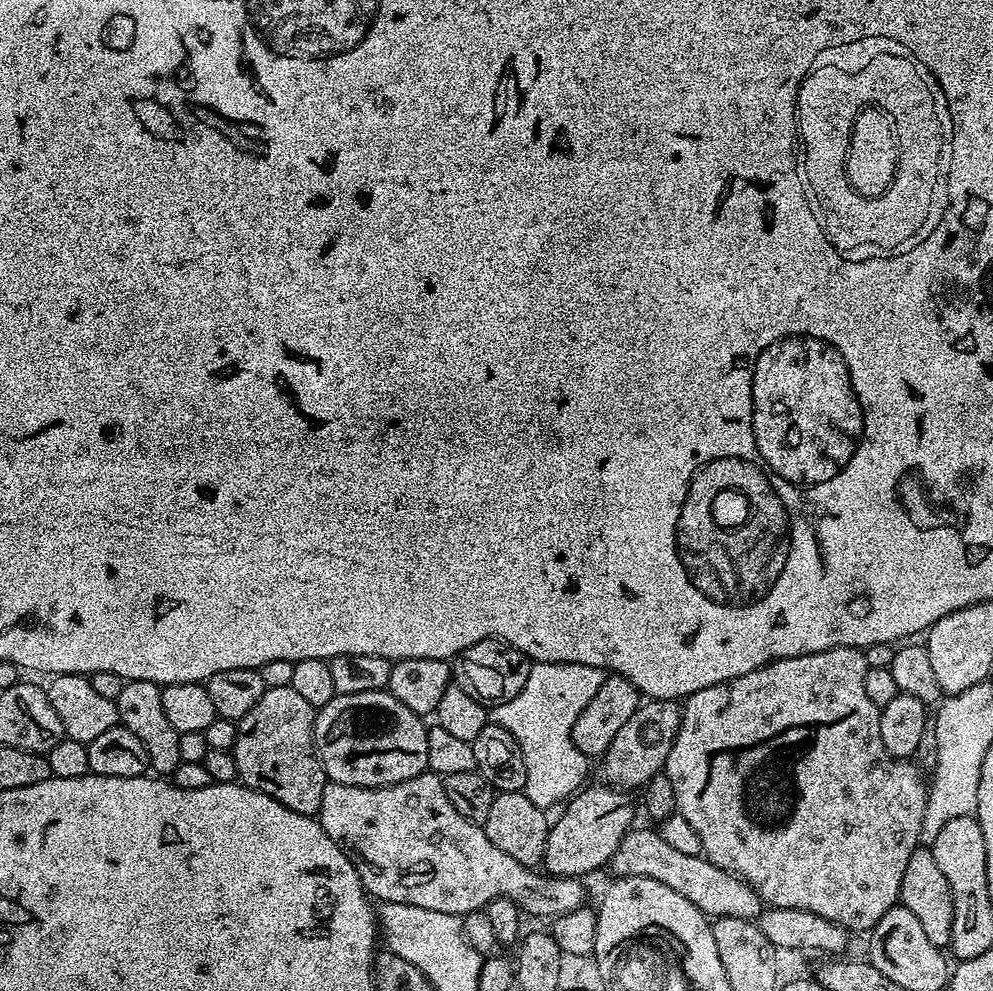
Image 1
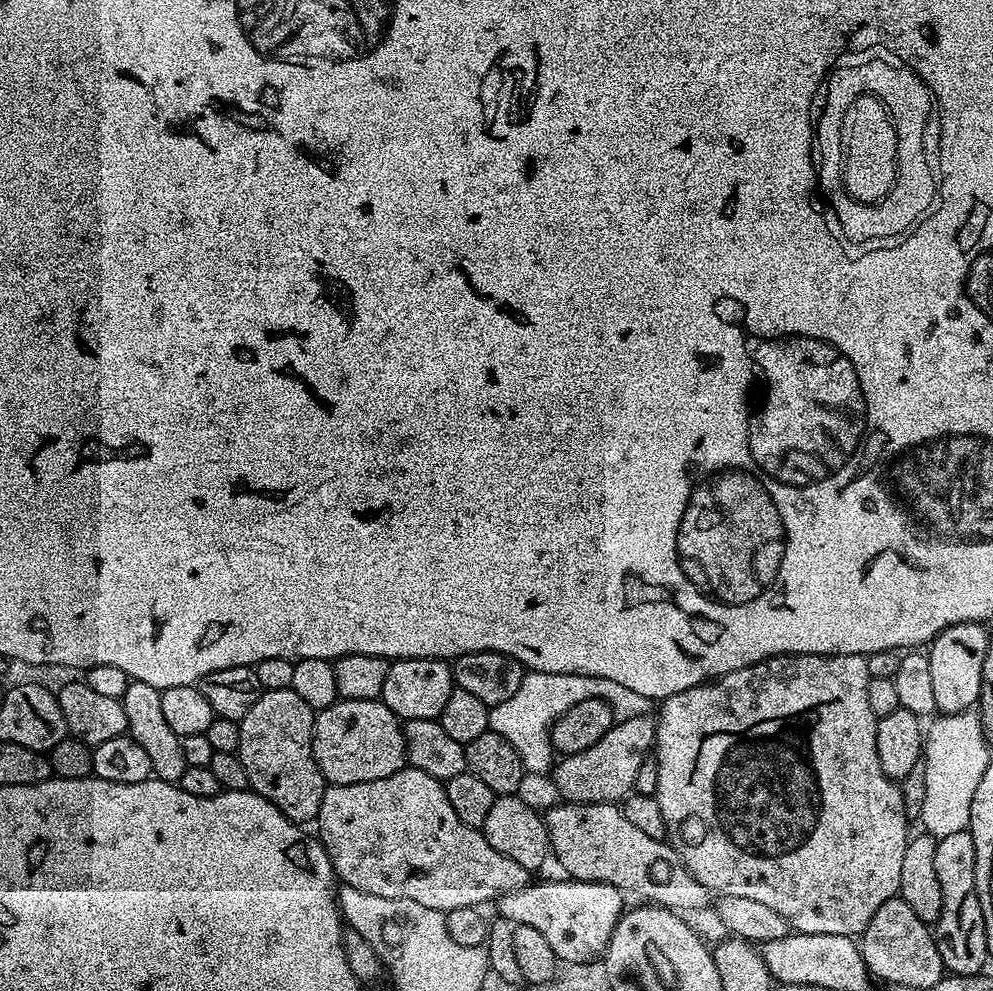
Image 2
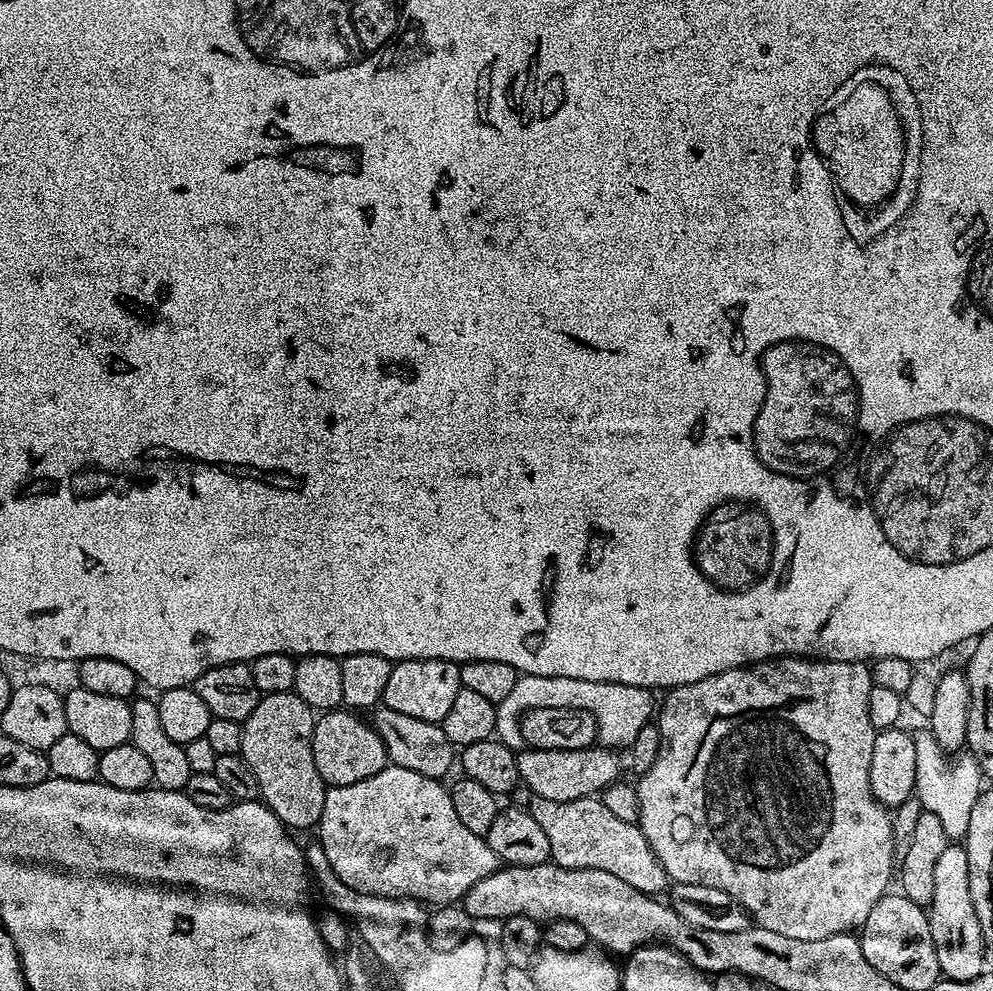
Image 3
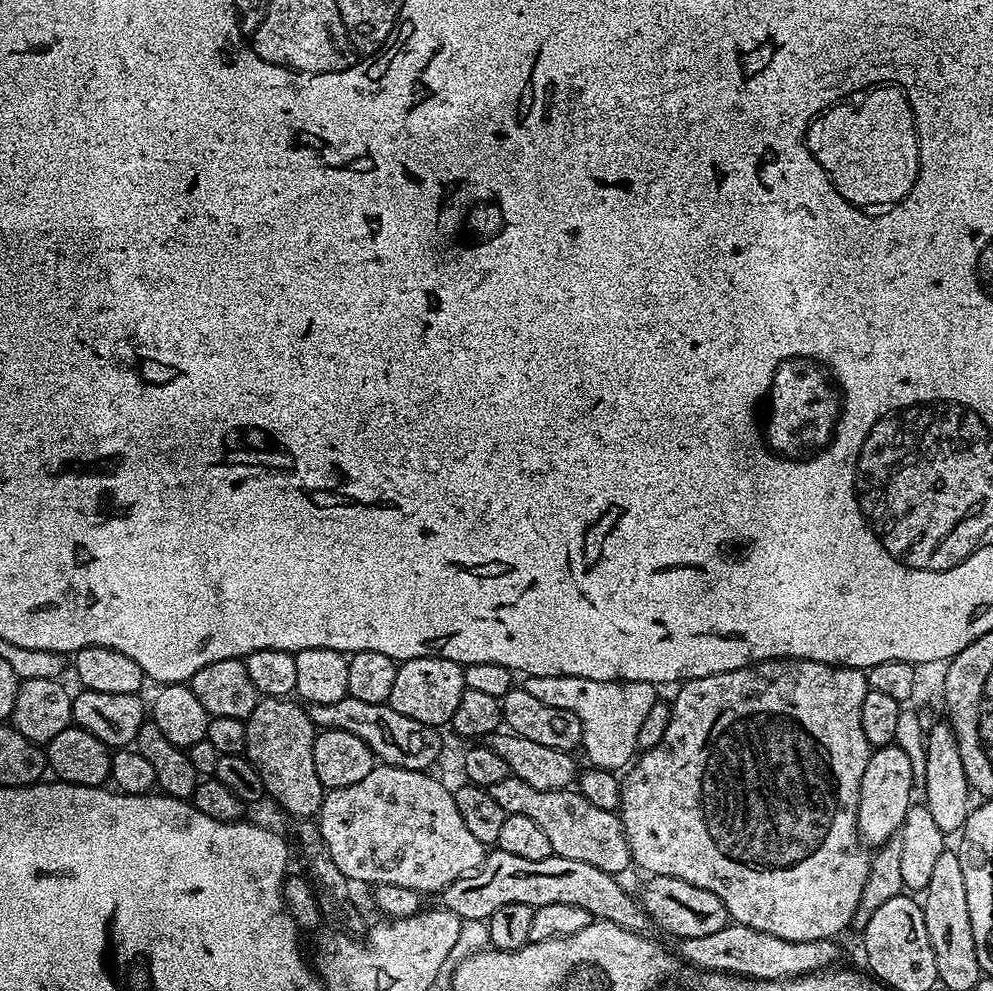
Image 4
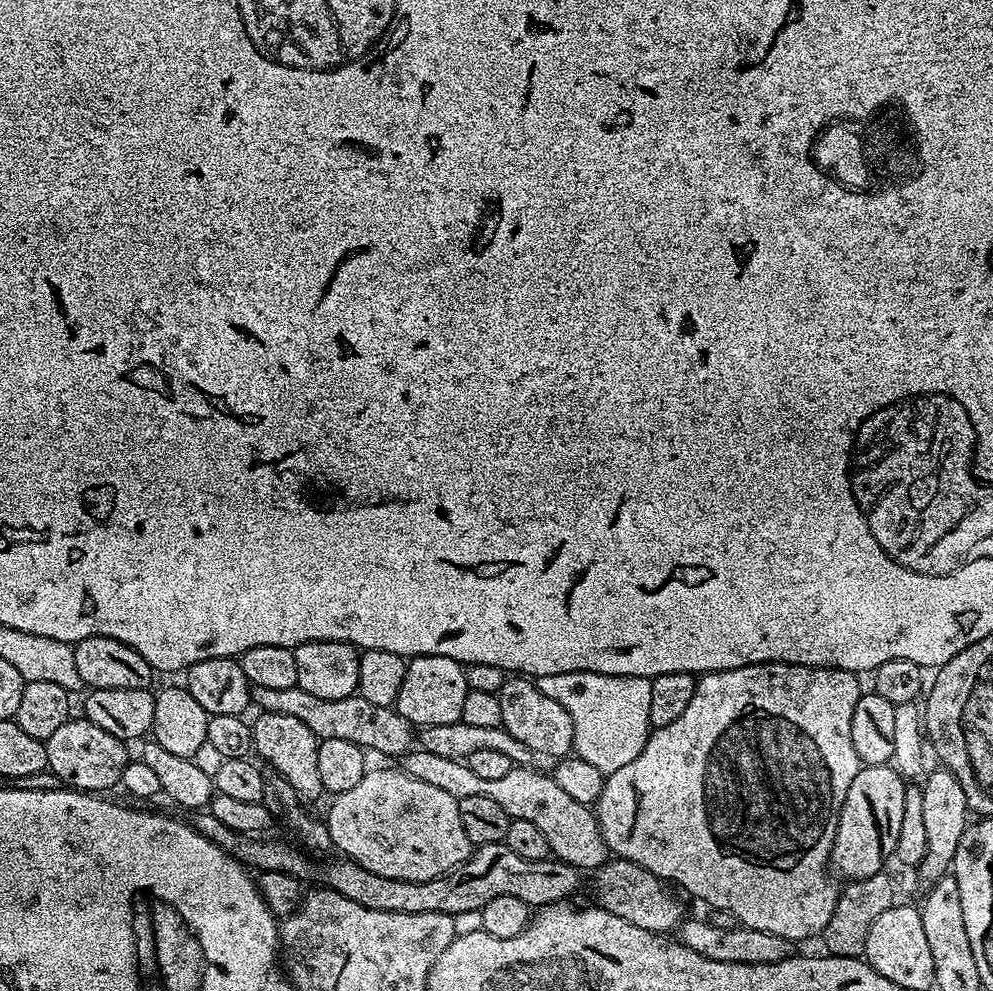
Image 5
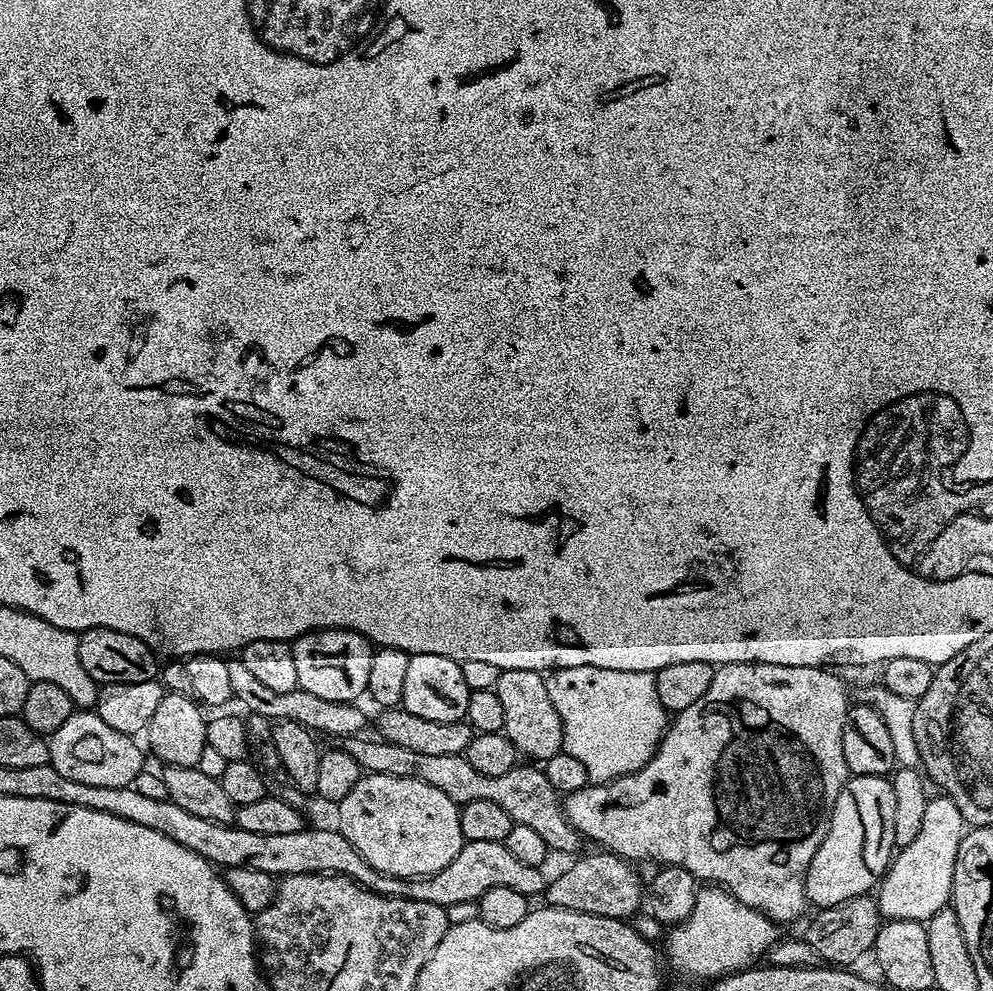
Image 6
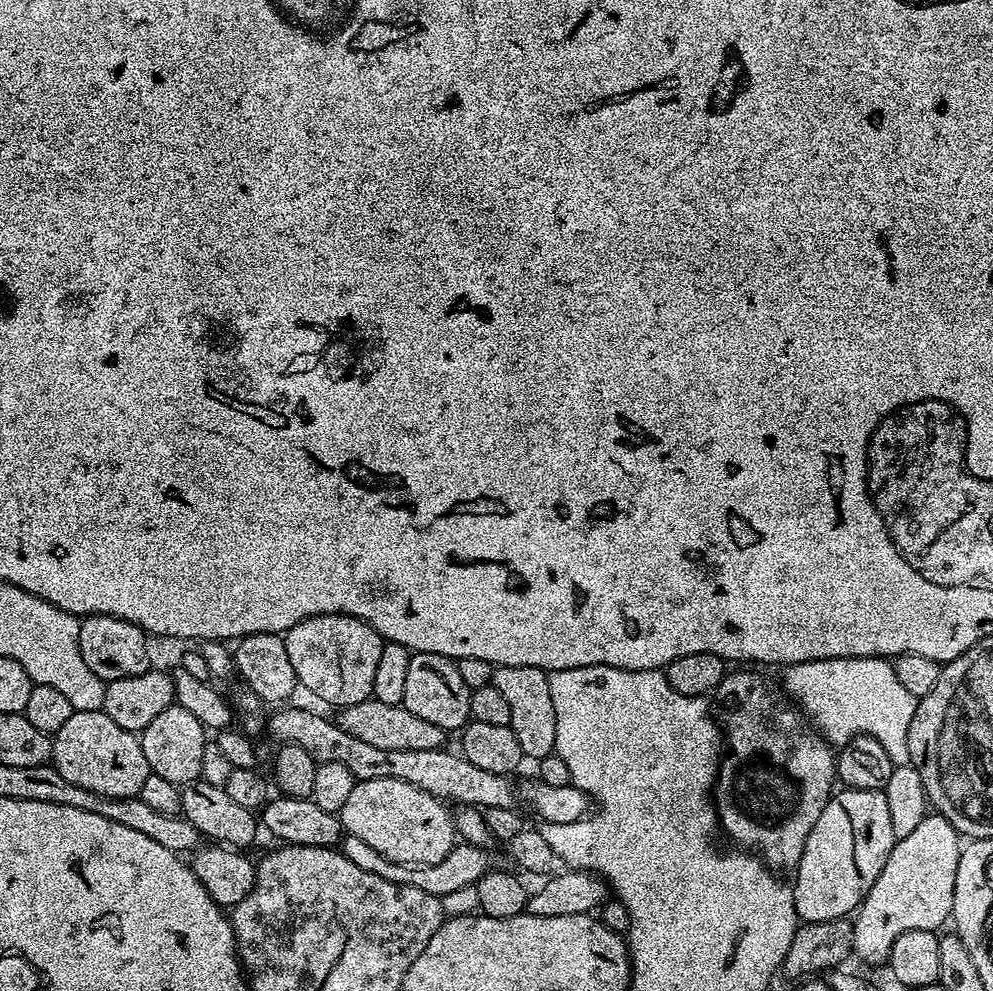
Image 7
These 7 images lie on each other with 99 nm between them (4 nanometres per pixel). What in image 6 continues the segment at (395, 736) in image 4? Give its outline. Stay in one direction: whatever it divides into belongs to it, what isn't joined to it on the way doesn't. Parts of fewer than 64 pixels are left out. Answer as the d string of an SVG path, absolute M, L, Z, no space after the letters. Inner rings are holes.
M232 658L232 661L229 659L226 667L230 674L233 697L237 701L240 699L256 716L265 716L266 719L272 720L271 722L293 720L313 733L325 732L328 736L340 736L339 738L347 738L365 731L363 729L364 712L362 709L356 708L360 706L355 703L330 702L326 698L318 698L318 694L310 694L306 690L302 690L299 686L292 692L277 694L255 681L250 670L246 670L246 666L240 659Z

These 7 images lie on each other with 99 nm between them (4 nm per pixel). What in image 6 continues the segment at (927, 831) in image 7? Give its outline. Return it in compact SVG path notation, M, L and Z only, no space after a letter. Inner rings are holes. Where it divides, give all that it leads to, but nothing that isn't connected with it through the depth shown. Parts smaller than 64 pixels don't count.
M943 794L931 797L922 817L922 830L910 846L899 849L888 865L874 899L885 921L919 920L927 922L938 910L949 907L952 899L954 866L960 843L964 841L966 825L951 798Z

